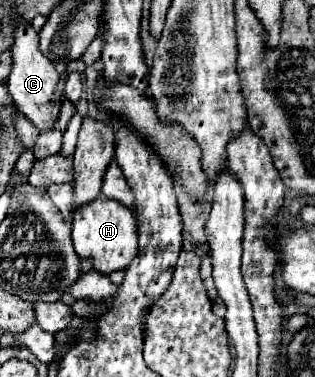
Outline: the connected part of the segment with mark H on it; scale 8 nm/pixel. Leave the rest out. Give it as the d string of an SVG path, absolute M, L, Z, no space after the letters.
M103 197L73 213L71 237L77 255L81 259L91 259L91 271L97 271L101 275L111 275L113 271L125 271L139 253L137 221L133 211L123 207L121 203L107 201Z

